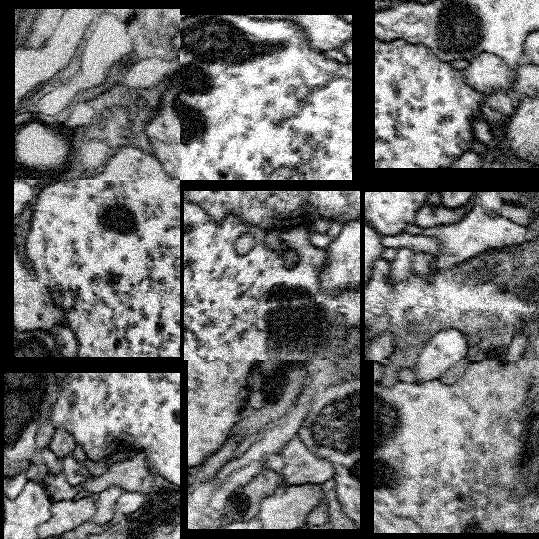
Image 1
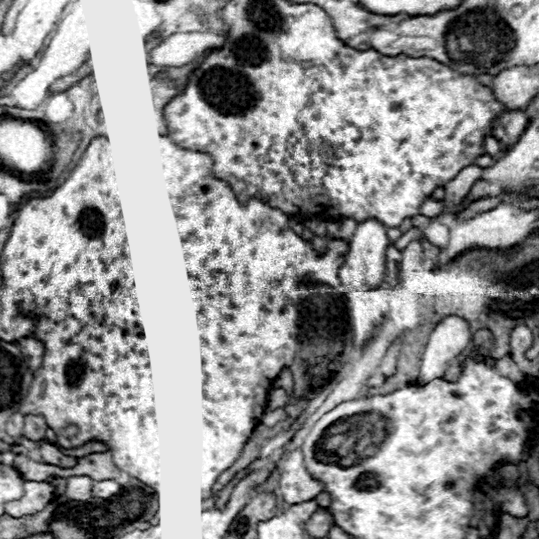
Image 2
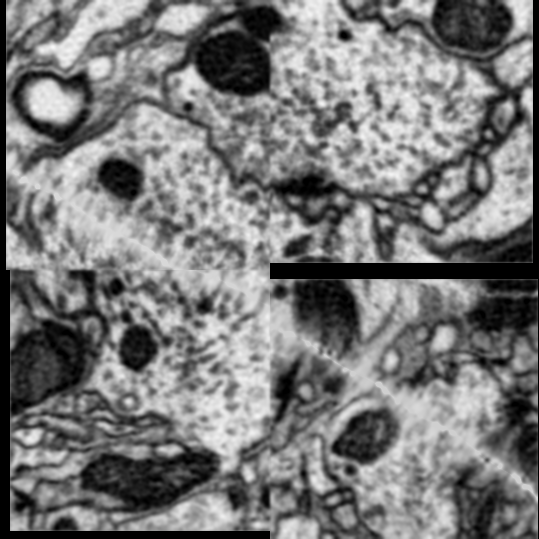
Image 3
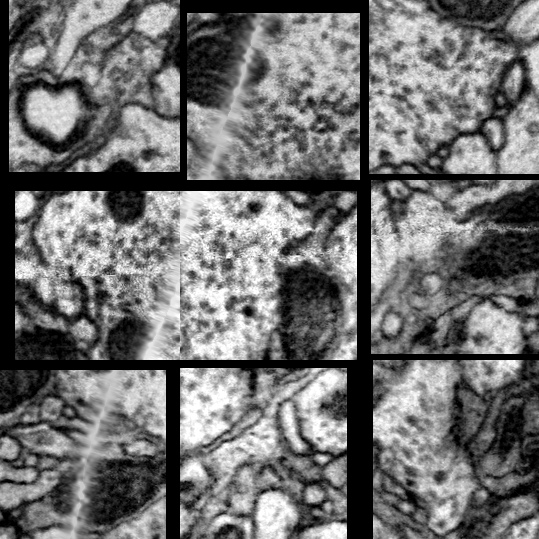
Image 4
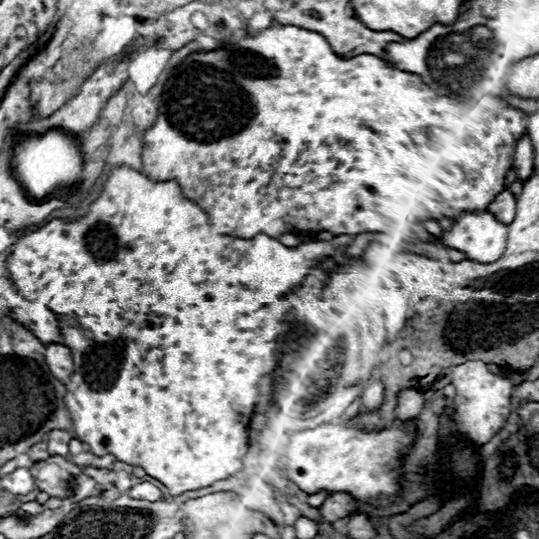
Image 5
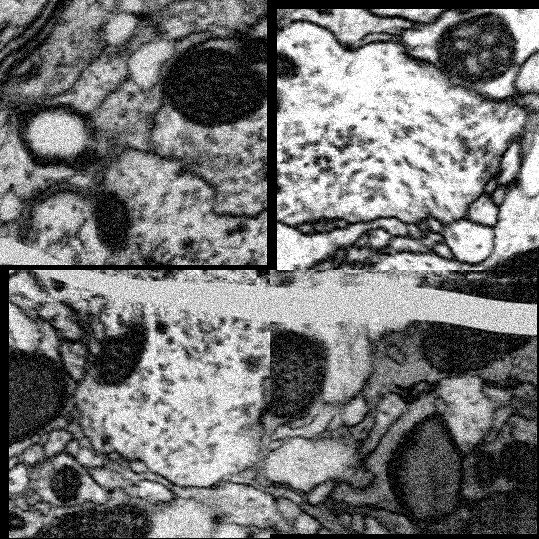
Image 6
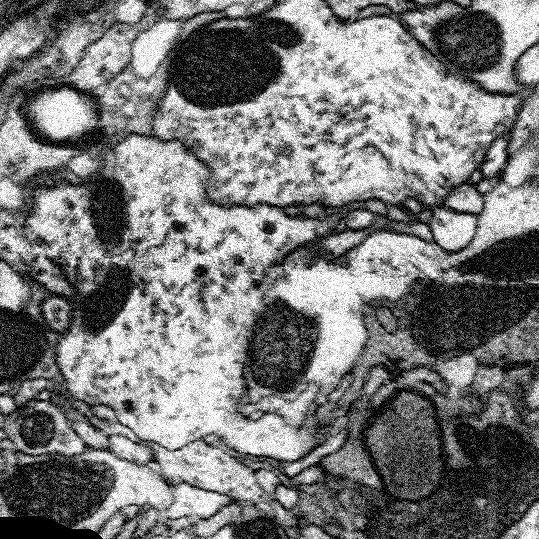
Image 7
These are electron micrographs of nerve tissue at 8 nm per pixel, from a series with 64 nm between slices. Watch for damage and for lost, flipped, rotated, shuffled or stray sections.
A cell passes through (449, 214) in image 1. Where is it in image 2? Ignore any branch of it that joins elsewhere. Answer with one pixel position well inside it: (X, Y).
(431, 207)

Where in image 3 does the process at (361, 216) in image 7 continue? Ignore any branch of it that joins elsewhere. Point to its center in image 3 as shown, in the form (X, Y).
(385, 221)

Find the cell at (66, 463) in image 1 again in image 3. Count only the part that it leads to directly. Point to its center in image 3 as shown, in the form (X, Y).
(114, 430)

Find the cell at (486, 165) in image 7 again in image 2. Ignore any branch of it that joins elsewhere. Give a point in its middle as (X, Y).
(507, 127)

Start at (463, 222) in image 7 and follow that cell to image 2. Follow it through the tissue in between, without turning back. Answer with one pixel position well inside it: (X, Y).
(456, 191)

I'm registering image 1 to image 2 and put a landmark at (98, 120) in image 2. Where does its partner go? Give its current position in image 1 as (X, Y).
(130, 134)

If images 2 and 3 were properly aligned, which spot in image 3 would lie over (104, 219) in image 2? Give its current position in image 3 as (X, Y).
(136, 176)

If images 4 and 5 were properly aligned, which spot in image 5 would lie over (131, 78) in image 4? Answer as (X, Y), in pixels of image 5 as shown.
(119, 127)

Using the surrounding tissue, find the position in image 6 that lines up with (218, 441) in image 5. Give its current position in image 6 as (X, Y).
(227, 440)

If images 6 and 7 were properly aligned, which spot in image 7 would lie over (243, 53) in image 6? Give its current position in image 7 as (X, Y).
(247, 33)

